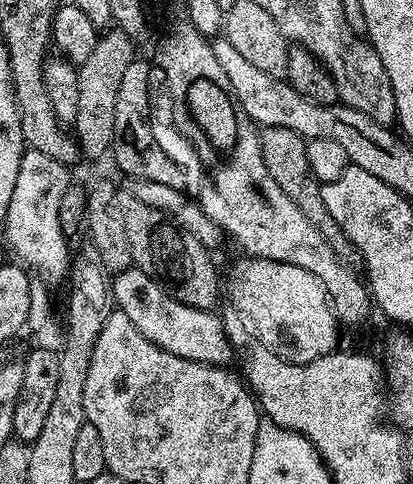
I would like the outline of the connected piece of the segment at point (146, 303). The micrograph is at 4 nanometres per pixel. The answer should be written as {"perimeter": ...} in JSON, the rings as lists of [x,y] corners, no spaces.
{"perimeter":[[[136,264],[128,266],[113,278],[113,301],[116,309],[121,310],[123,316],[127,316],[127,320],[131,320],[131,324],[135,324],[147,340],[151,340],[151,344],[171,352],[171,356],[183,356],[183,360],[195,360],[208,366],[225,366],[234,361],[235,350],[229,341],[226,323],[221,323],[213,310],[191,308],[175,300],[165,287],[158,284],[157,279],[147,276],[145,269]]]}

